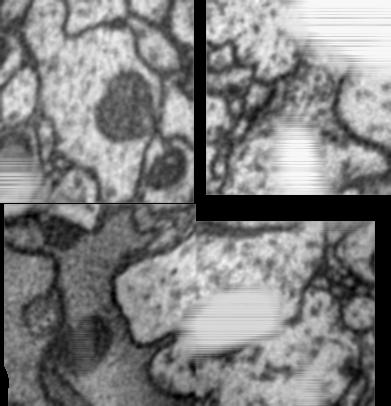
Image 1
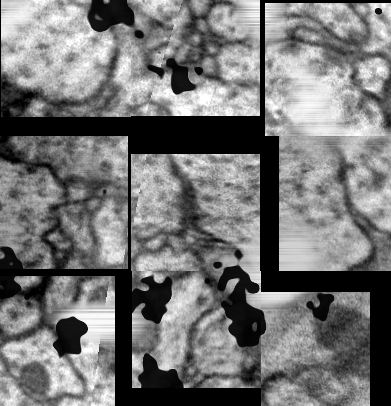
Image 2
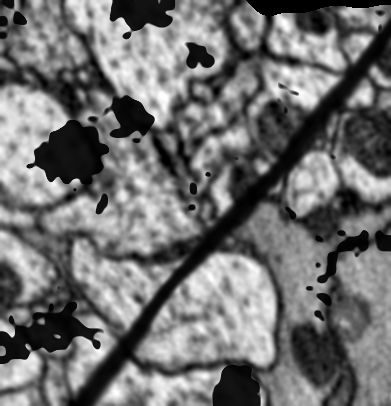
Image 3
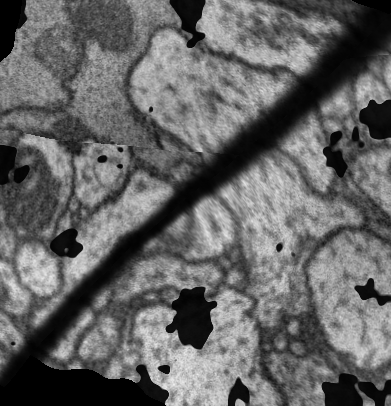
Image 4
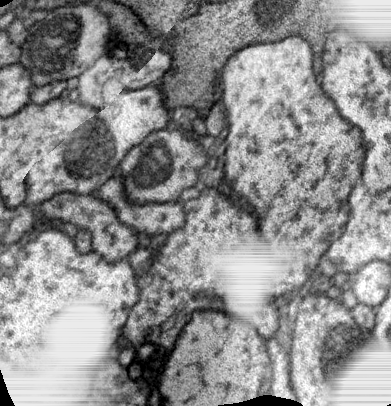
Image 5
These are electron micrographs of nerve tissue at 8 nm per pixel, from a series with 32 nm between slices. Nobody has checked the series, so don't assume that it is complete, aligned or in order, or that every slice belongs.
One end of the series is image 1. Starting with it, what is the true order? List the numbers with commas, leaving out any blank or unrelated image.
1, 2, 3, 5, 4

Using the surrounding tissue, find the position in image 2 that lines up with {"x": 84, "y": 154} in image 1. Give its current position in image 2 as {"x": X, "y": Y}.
{"x": 178, "y": 351}

